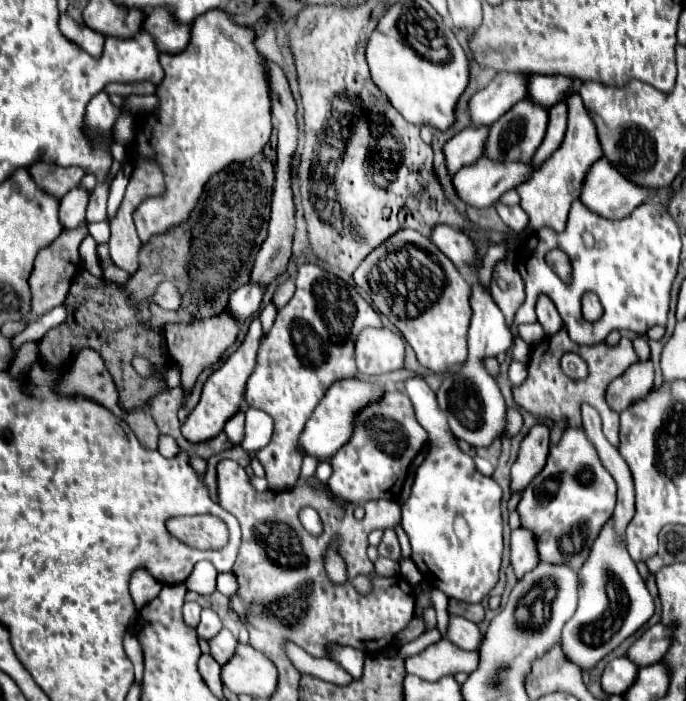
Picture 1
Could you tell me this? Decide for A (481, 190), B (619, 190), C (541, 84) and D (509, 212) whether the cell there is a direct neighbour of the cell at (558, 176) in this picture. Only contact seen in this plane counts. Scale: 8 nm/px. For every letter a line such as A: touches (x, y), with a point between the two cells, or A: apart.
A: touches (526, 179)
B: touches (586, 175)
C: touches (568, 93)
D: touches (527, 217)

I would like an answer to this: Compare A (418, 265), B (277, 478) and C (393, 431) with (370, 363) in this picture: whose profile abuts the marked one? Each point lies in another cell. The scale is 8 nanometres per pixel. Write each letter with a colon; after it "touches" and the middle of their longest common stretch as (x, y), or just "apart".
A: touches (402, 337)
B: touches (355, 342)
C: apart

